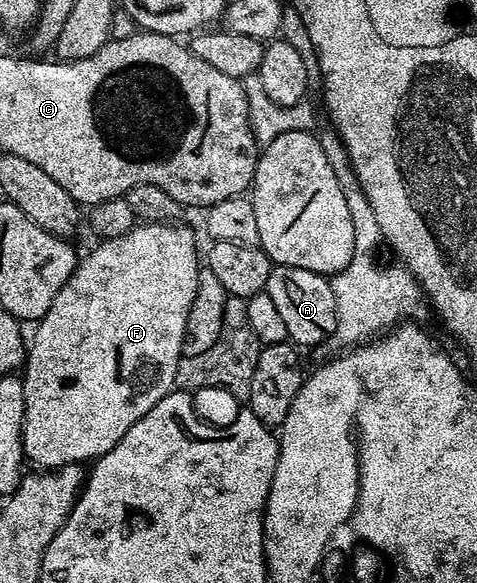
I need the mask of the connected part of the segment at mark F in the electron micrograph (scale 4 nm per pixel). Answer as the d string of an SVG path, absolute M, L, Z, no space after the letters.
M153 220L148 224L134 225L132 230L128 230L125 234L118 238L107 238L98 241L97 247L90 252L89 255L82 257L77 263L77 267L73 269L73 275L67 280L67 284L63 284L63 288L59 292L59 296L55 296L55 300L51 304L51 308L45 315L36 323L33 338L31 334L31 341L27 346L27 357L23 363L23 381L25 383L25 433L23 435L23 454L26 459L29 458L34 462L34 467L44 468L46 471L53 472L63 466L72 466L74 464L85 464L90 460L96 460L101 455L111 452L115 448L115 444L119 444L119 440L123 440L123 436L131 428L131 424L135 424L143 416L147 416L147 412L151 412L151 408L155 404L159 404L159 400L163 400L163 396L167 396L169 391L174 389L173 381L175 380L175 372L177 365L181 362L183 357L183 347L185 345L185 325L187 324L187 312L193 303L193 297L197 291L197 276L199 273L199 265L197 266L197 250L193 247L193 234L185 226L164 226L164 221Z

